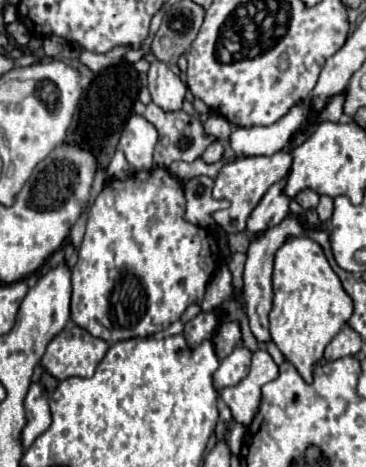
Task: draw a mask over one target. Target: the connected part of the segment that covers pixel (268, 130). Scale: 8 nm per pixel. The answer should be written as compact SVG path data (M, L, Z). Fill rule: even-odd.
M307 103L293 107L285 117L267 127L237 127L231 133L231 149L239 157L273 155L289 147L289 139L307 125L309 109Z

